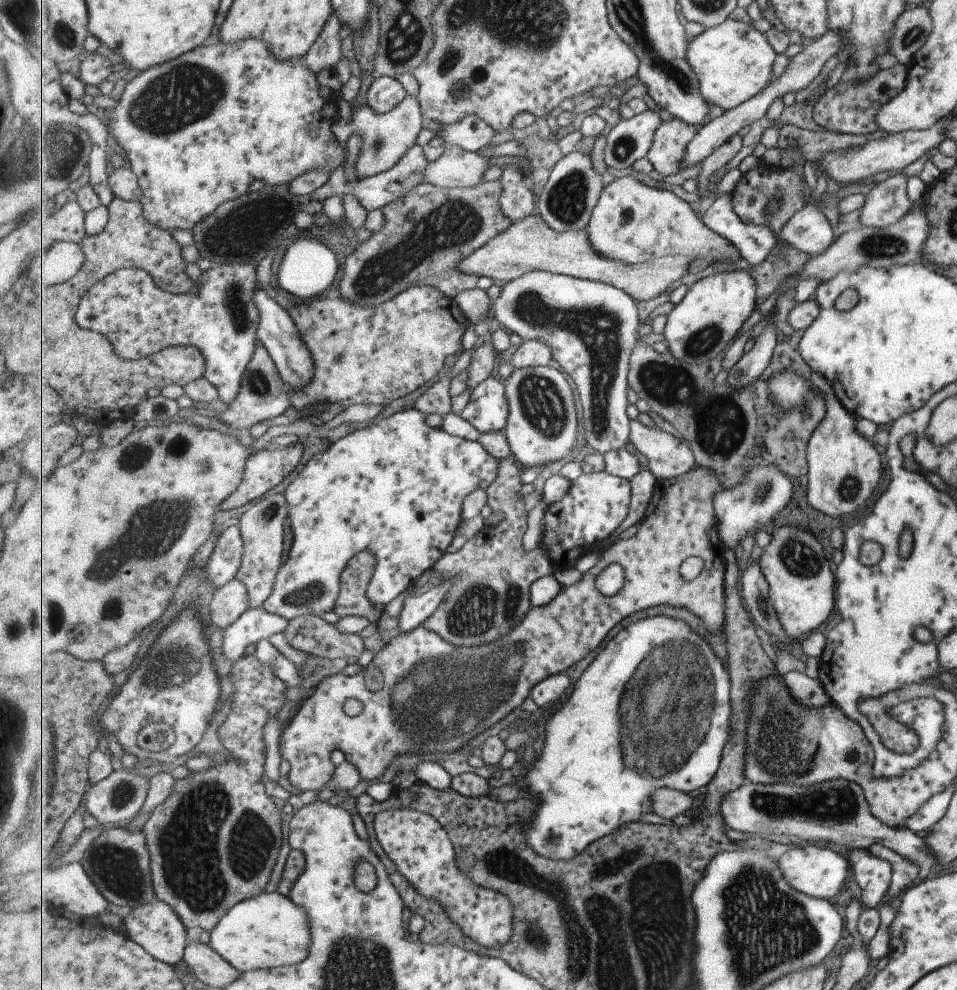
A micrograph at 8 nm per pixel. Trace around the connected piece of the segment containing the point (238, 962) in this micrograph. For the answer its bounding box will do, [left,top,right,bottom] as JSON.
[211,891,314,973]

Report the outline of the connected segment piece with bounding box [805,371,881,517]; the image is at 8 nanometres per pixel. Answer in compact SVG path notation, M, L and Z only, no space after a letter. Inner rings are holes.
M811 371L809 381L814 390L824 400L825 412L806 442L806 500L809 506L823 514L827 514L827 516L845 516L845 514L849 514L849 512L853 512L857 508L862 508L865 500L871 496L871 492L877 486L879 476L881 476L879 473L879 470L881 470L881 462L879 460L881 458L879 458L879 454L873 448L875 444L857 435L857 432L851 425L854 417L837 400L833 389L826 382L825 378L821 374Z

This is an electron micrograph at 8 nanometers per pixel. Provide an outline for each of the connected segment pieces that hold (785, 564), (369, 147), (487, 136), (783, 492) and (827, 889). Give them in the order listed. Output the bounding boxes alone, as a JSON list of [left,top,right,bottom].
[[759,525,833,639],[351,95,425,180],[437,115,497,153],[714,465,793,547],[778,844,850,899]]

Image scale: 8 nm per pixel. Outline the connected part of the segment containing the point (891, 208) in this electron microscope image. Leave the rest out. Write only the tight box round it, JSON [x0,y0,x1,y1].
[859,174,911,228]

